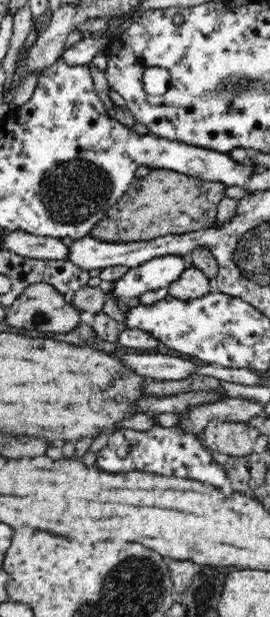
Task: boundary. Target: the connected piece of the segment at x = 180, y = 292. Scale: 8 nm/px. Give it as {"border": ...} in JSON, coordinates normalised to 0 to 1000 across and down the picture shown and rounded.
{"border":[[[726,433],[689,434],[622,465],[622,480],[663,486],[707,486],[778,475],[781,457]]]}

